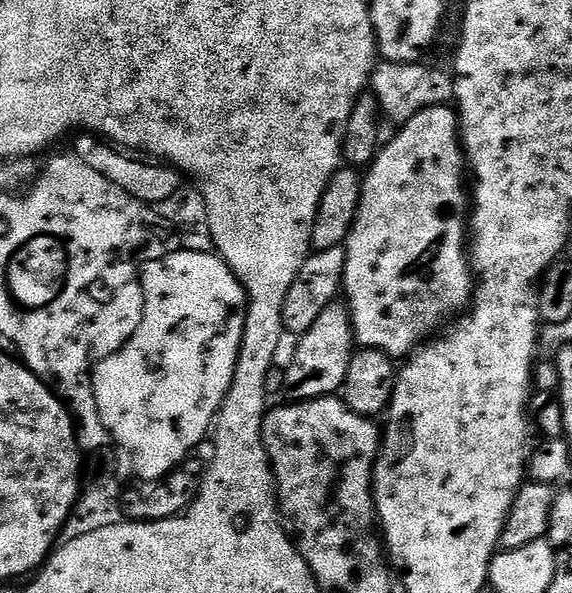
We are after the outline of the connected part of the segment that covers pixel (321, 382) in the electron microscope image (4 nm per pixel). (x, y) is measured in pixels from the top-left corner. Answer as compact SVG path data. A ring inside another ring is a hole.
M337 301L322 309L318 321L306 329L306 333L295 340L292 360L283 368L284 386L282 395L292 403L302 403L324 396L335 396L346 381L346 369L354 354L354 336L352 318L347 306ZM286 397L286 398L285 398Z

